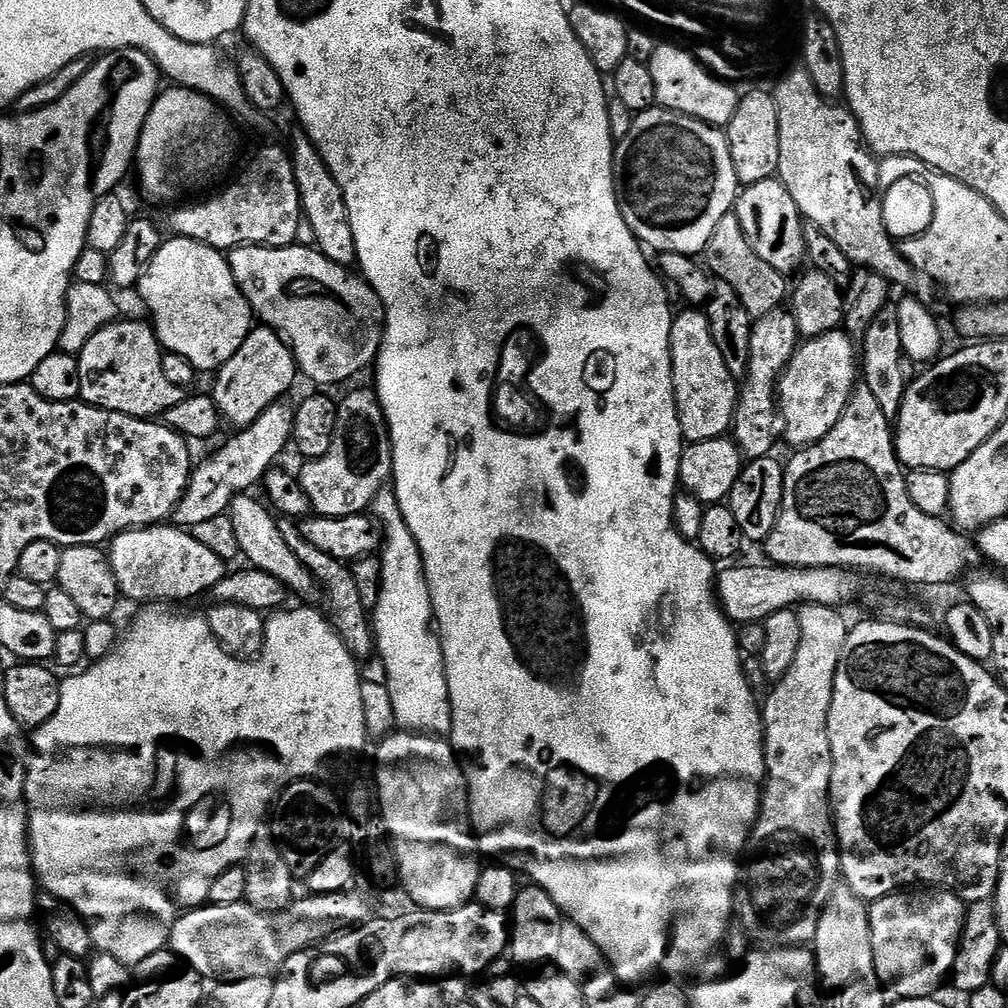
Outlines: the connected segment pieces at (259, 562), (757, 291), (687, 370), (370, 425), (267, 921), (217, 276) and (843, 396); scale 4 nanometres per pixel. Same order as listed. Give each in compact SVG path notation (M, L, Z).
M248 494L236 496L232 500L230 509L234 522L234 534L238 537L240 556L248 559L247 563L251 567L278 578L278 582L282 582L291 595L293 592L294 595L301 596L304 599L301 601L304 602L315 601L312 599L315 596L319 597L322 589L310 574L310 570L306 570L306 566L302 566L302 562L298 562L298 554L294 554L294 550L290 550L290 546L286 546L286 538L282 538L280 520L263 499L260 499L261 501L251 500L250 497L251 495Z
M735 211L728 212L726 218L718 222L702 256L703 259L708 259L707 271L715 279L726 282L726 286L730 286L734 294L738 294L742 306L746 306L746 310L754 318L770 314L789 299L790 284L784 281L787 280L785 273L774 270L774 266L762 262L762 258L754 254L750 242L746 242L746 234L742 234L742 222L738 222Z
M677 311L672 317L672 385L682 434L688 444L697 444L721 439L731 429L736 416L738 380L730 374L730 370L726 370L726 362L710 330L707 311L688 311L692 312Z
M371 387L368 388L356 388L344 401L341 399L337 403L338 422L334 426L334 442L330 442L330 450L326 450L322 458L307 461L303 465L305 468L298 472L300 485L302 490L306 490L306 498L310 498L313 513L367 513L372 499L389 483L392 475L392 435L388 433L388 422L384 418L379 395Z
M356 890L331 892L325 896L308 894L305 897L305 900L297 899L289 904L282 912L260 912L246 902L234 906L208 904L185 911L177 915L172 927L171 951L187 962L201 978L208 982L275 977L286 962L286 958L290 958L290 954L298 954L304 948L319 945L325 938L339 933L345 926L359 926L373 915L367 898L359 896Z
M168 238L163 241L154 254L150 266L142 274L138 285L138 293L148 307L151 323L156 330L156 337L167 351L182 354L186 362L196 367L197 373L215 373L234 354L238 354L238 346L246 342L246 338L254 327L254 313L242 290L236 285L234 274L228 265L227 255L219 248L212 248L197 240Z
M837 330L805 339L792 356L778 385L778 412L782 417L782 436L795 446L817 444L838 422L844 412L852 389L858 383L858 348L852 345L853 337L847 331Z

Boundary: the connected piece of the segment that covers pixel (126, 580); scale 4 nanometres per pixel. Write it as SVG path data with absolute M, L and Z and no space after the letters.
M168 526L130 528L112 537L107 554L121 593L132 600L192 600L203 592L211 593L212 587L226 574L226 561L218 558L214 550L206 550L202 542L192 537L191 531L179 526L164 527Z

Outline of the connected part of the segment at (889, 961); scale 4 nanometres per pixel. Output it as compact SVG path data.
M901 890L893 892L890 896L883 896L881 900L871 901L868 917L870 918L870 938L874 946L874 966L880 979L881 985L889 993L892 992L932 992L940 983L945 983L946 977L951 973L956 957L956 945L960 942L960 932L964 928L964 914L966 911L965 901L952 890Z

